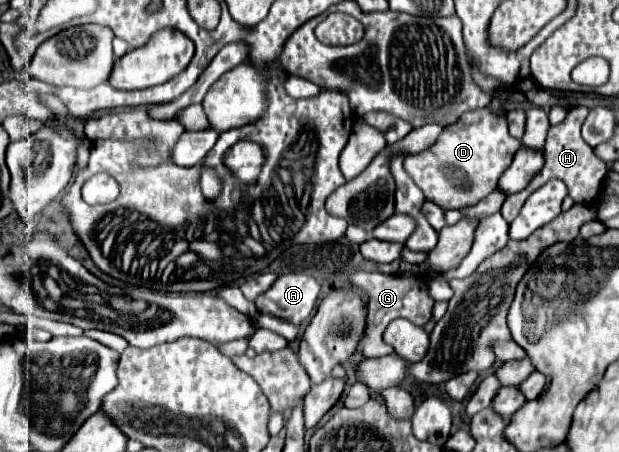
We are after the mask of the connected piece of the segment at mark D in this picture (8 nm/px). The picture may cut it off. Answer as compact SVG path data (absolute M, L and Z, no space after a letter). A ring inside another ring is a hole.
M483 107L461 115L459 123L445 127L443 135L439 135L437 143L431 149L405 157L403 167L415 181L415 185L423 191L427 201L437 203L445 211L465 209L479 203L497 187L501 175L509 169L519 147L521 141L509 135L505 113L499 113L493 107ZM461 173L465 173L463 179L459 179Z

